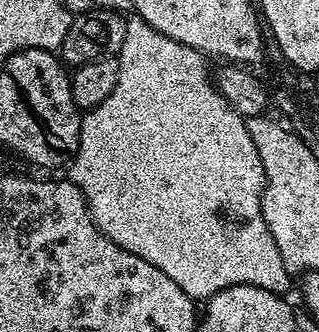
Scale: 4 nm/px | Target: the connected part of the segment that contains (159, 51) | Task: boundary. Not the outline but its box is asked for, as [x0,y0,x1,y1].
[68,18,290,300]

